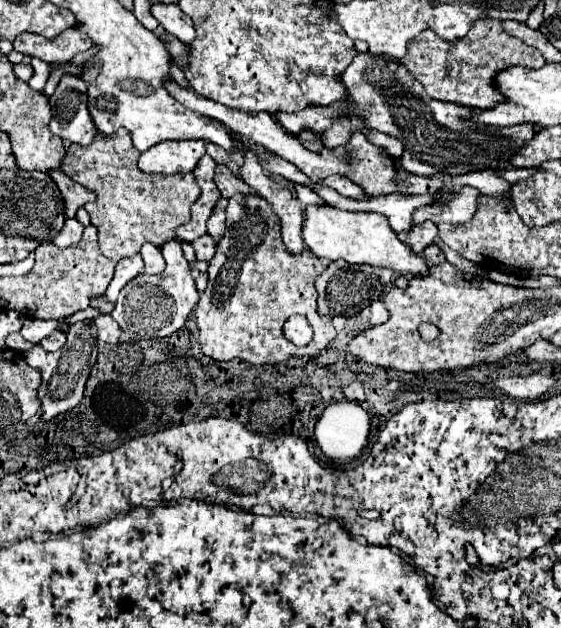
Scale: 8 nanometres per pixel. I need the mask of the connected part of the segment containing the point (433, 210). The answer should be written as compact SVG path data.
M463 186L457 190L439 190L431 196L435 198L433 204L413 212L413 226L425 220L433 220L435 224L465 224L475 216L481 192L473 186Z

